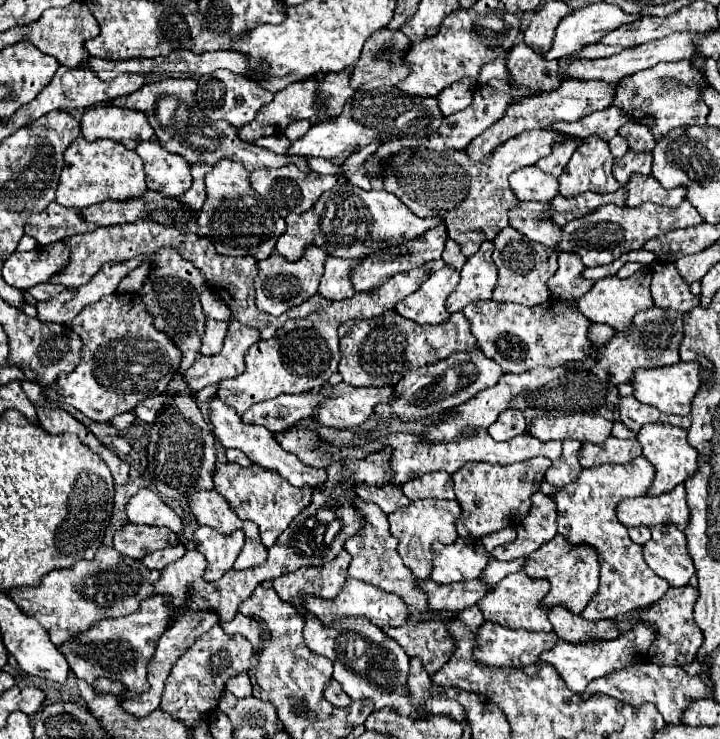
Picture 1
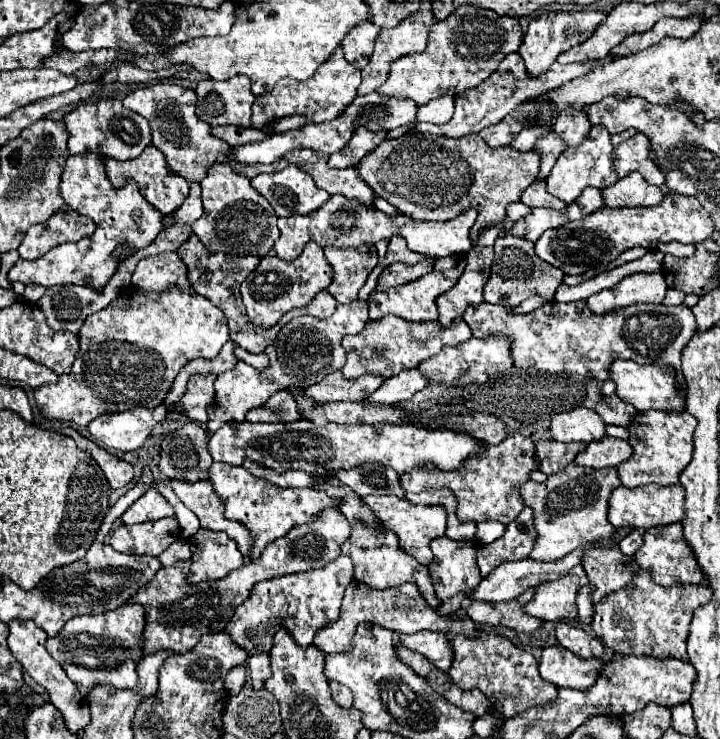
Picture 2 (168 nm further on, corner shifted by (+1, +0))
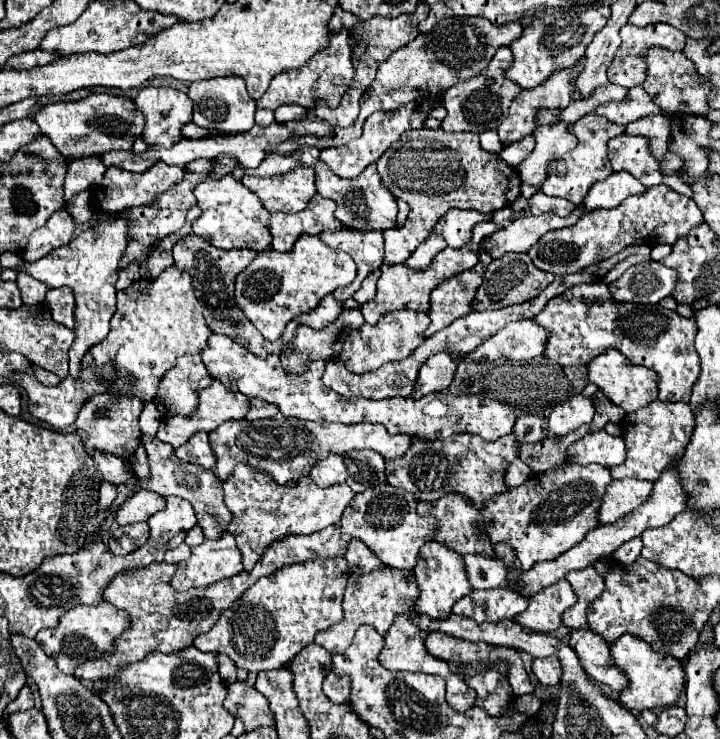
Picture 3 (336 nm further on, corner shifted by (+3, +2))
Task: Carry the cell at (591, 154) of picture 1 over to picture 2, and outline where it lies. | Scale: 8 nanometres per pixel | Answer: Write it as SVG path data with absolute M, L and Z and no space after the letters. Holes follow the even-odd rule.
M592 126L590 132L586 134L586 140L582 140L582 144L578 144L578 148L568 148L556 160L556 166L552 168L550 178L546 180L548 192L552 196L560 198L562 202L570 204L588 186L606 188L610 184L614 184L614 180L618 180L618 176L612 166L612 150L614 150L614 146L610 142L610 132L606 132L606 128L602 128L602 126Z

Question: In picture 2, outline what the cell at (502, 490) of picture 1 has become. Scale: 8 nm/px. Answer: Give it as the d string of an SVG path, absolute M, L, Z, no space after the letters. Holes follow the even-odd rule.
M510 434L498 446L486 448L486 452L478 454L478 462L462 464L458 470L438 470L438 468L416 468L416 472L406 472L400 476L400 486L404 492L422 492L438 486L450 488L458 498L458 518L462 522L486 522L498 520L502 524L510 524L524 508L518 488L528 482L528 474L536 470L538 464L534 460L534 442L522 434Z

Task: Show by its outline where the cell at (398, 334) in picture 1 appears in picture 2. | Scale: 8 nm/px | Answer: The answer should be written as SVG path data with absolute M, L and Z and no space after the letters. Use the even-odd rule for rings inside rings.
M384 316L380 320L368 320L364 330L356 336L346 336L342 346L346 350L346 364L342 374L346 378L358 378L362 374L376 374L392 378L402 370L418 368L418 364L434 354L438 354L444 346L458 346L472 338L468 324L458 318L450 328L440 328L438 322L408 322L398 316Z

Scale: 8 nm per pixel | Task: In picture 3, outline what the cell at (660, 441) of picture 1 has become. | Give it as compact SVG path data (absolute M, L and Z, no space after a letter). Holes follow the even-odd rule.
M656 400L656 402L648 404L646 408L626 414L624 420L620 422L620 426L622 426L622 438L626 442L628 456L626 456L624 464L610 468L612 478L620 480L620 478L628 476L628 478L656 482L664 470L668 470L670 466L680 462L680 458L690 442L690 436L694 432L694 416L692 416L690 406L684 402L668 404L668 402Z

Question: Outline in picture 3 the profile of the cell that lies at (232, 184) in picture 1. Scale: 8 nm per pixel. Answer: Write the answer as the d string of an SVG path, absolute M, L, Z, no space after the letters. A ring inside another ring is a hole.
M226 174L222 178L206 176L206 180L200 186L196 186L194 194L202 210L202 216L192 224L196 236L224 250L252 248L256 252L262 252L270 246L272 242L272 234L268 230L270 212L264 208L262 200L254 192L250 192L240 180L236 180L232 174Z

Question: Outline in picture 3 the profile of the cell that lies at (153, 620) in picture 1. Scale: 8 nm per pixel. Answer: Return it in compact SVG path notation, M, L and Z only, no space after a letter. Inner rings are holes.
M100 602L98 606L76 606L68 610L56 628L40 630L36 636L36 642L44 648L48 656L52 656L58 664L58 668L64 674L74 674L76 666L80 666L86 660L96 660L102 656L108 656L114 652L114 640L120 638L128 630L128 612L114 608L108 602Z

